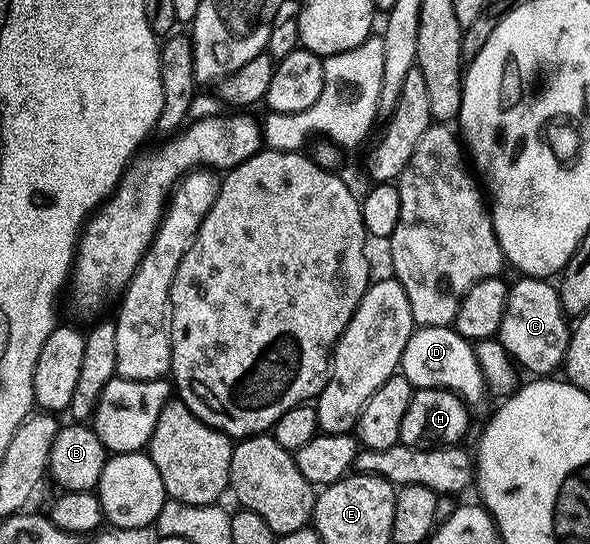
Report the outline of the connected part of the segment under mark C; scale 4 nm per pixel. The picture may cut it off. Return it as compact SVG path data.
M520 278L517 284L513 283L508 289L508 305L506 306L506 318L502 318L502 330L499 343L504 343L504 348L516 360L528 364L531 360L540 360L539 375L544 378L552 378L561 371L562 365L568 359L568 347L572 344L573 329L568 328L570 317L564 310L564 303L560 301L560 290L555 283L544 278Z

